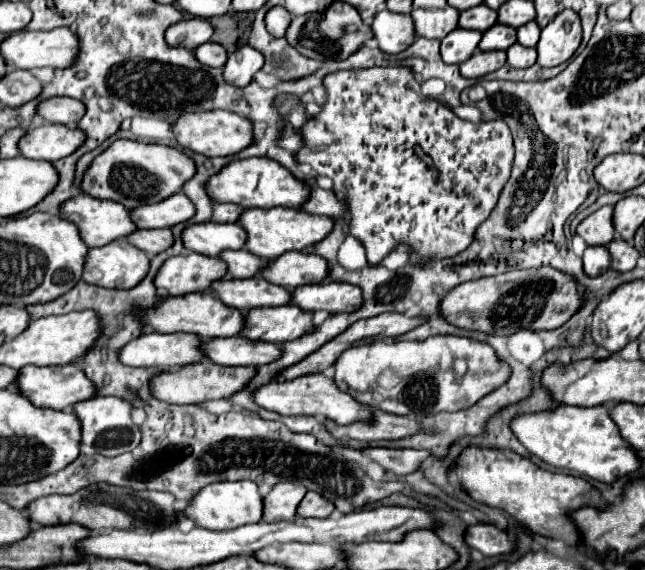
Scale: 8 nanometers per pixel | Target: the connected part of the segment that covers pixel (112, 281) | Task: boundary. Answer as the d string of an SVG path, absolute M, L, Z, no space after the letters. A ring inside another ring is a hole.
M116 240L108 248L90 248L88 268L82 280L100 288L130 290L140 284L150 270L150 258L128 240Z

